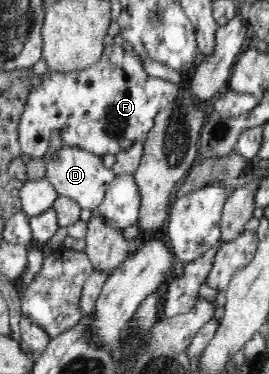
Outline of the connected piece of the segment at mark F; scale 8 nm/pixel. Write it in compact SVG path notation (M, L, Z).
M112 44L105 47L102 58L96 64L73 75L54 71L44 73L42 83L28 95L27 105L20 116L19 145L24 158L40 159L46 156L52 129L59 131L63 146L78 146L100 157L106 154L116 156L136 143L143 143L155 124L155 118L178 96L181 85L151 77L142 65L142 58L136 52L124 51L120 45Z

